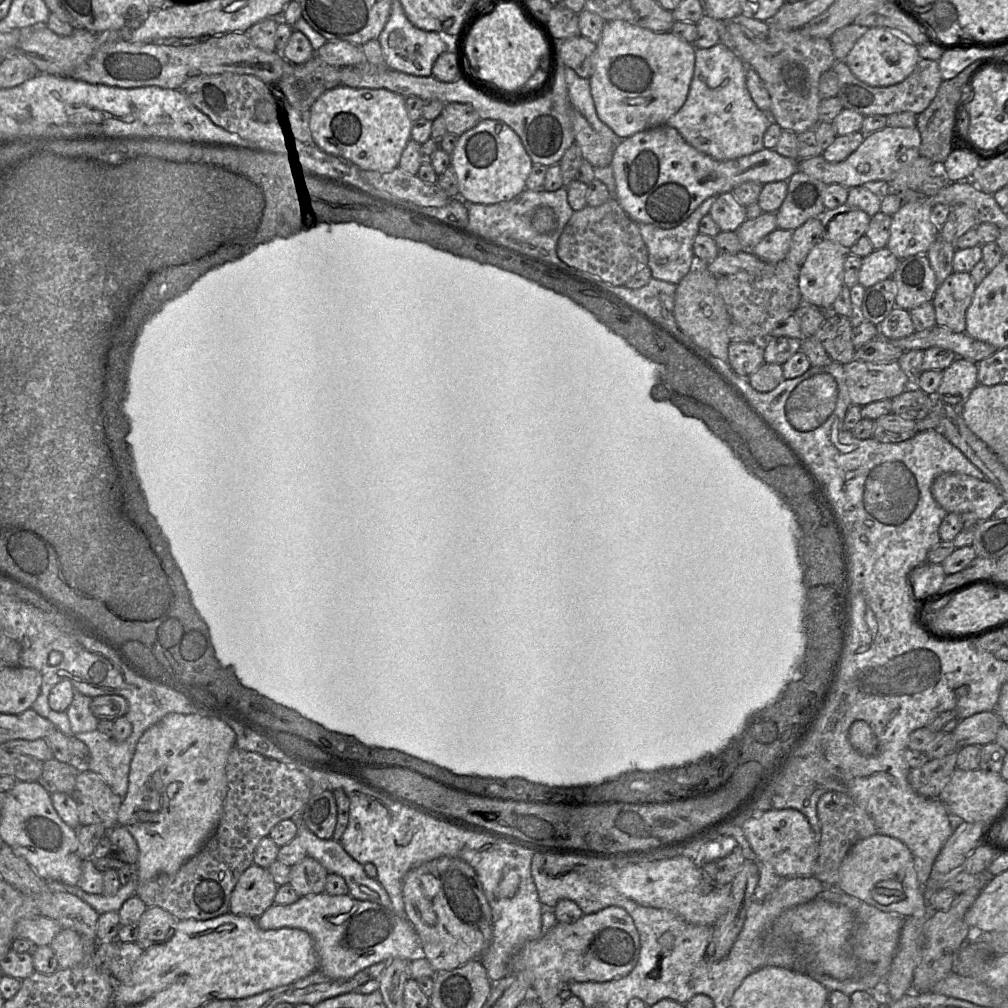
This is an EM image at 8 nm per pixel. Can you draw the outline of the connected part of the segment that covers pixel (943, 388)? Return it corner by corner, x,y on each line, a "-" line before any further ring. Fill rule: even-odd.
957,357
942,371
942,380
935,397
951,406
959,407
977,385
977,363

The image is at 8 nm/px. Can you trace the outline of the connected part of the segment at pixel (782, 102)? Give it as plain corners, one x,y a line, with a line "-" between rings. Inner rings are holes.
727,22
735,52
762,79
771,99
769,117
782,130
798,134
814,129
819,123
821,75
836,59
829,39
805,37
799,30
781,30
769,26
766,38
758,38
737,22

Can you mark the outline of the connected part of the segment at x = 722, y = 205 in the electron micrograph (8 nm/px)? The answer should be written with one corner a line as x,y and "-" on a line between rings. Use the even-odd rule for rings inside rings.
732,192
716,197
708,215
722,232
735,232
746,219
746,207
741,205

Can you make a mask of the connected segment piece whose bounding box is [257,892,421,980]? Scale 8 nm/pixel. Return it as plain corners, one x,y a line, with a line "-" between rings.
325,892
300,896
288,905
273,904
257,918
257,925
262,930
279,928
298,928
306,931
313,939
318,958
318,970
324,976
335,980
347,980
359,971
394,958
412,960
420,951
421,944
416,931
406,917
397,915
377,903
356,900
350,895
329,895

